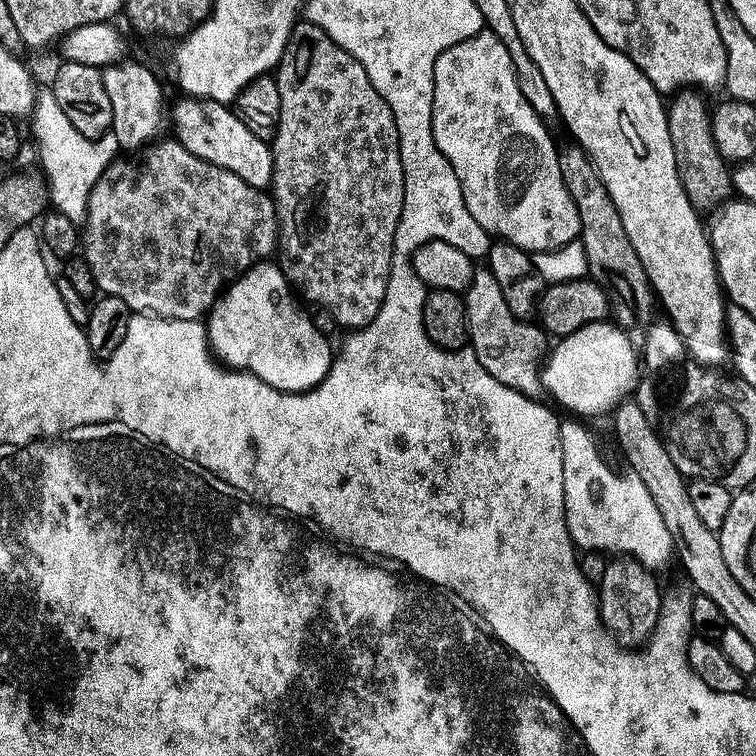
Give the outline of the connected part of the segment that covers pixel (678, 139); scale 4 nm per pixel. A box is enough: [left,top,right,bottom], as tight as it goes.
[666,90,734,214]

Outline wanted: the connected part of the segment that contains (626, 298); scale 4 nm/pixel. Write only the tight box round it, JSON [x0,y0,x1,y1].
[559,142,658,321]

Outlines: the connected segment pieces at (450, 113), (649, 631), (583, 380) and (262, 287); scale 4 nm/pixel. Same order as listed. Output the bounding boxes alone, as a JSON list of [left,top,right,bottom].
[[432,30,549,212],[598,559,664,650],[541,320,642,420],[206,262,336,395]]

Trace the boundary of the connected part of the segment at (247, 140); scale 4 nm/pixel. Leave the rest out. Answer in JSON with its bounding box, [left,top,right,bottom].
[175,98,274,190]

